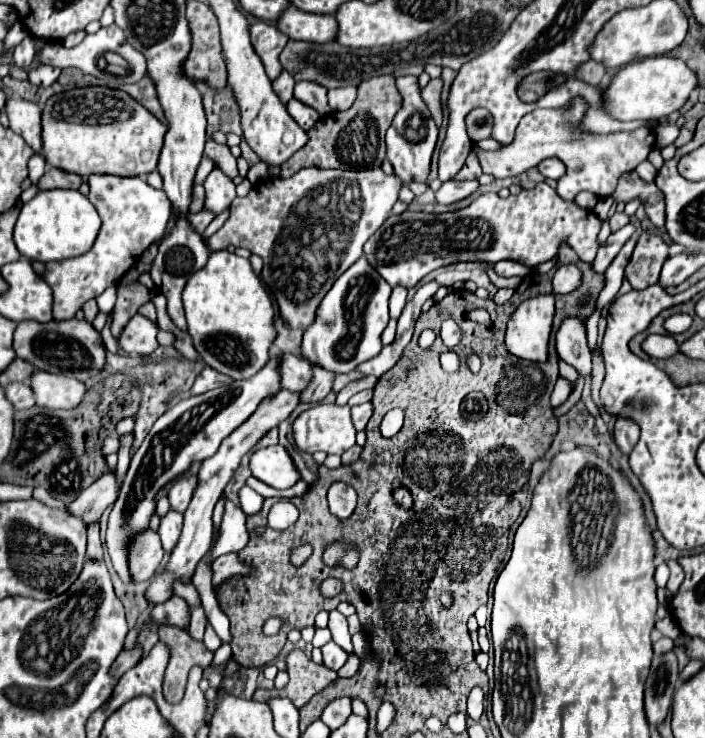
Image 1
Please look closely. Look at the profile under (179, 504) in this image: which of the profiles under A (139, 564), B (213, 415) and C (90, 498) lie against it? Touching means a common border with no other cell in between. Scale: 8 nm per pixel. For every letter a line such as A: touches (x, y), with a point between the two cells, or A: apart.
A: apart
B: touches (181, 475)
C: apart

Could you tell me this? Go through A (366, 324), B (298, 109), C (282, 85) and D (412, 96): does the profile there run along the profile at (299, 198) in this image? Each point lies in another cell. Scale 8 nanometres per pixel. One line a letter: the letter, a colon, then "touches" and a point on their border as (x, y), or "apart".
A: touches (329, 289)
B: apart
C: apart
D: touches (398, 178)

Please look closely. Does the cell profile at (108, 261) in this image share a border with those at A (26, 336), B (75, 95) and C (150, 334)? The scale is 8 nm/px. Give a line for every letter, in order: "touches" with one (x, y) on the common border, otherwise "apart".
A: touches (65, 319)
B: touches (114, 174)
C: apart

